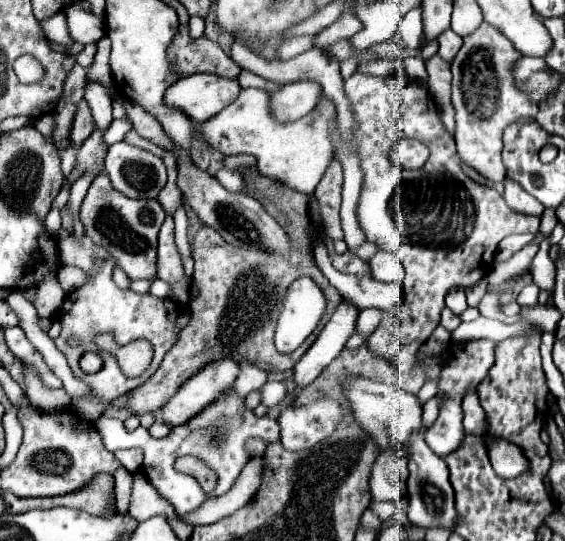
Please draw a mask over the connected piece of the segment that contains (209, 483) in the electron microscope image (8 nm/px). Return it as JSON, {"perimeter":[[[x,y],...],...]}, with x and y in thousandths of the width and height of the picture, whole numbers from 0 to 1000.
{"perimeter":[[[342,843],[317,847],[310,854],[310,869],[342,880],[359,898],[359,906],[377,906],[381,902],[381,880],[377,880],[377,872],[356,850],[349,850]]]}

